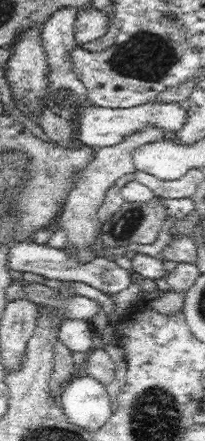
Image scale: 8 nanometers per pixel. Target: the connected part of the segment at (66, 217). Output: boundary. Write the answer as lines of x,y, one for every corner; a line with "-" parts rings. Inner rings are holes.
150,125
150,127
145,127
138,134
125,138
123,143
101,148
100,151
94,154
90,163
75,181
74,187
65,199
65,204
55,220
56,225
67,233
68,241
64,249
72,258
76,259
77,251
80,248
92,248
92,245
94,245
94,239
98,236
101,225
97,212
102,206
108,188
126,173
134,173
137,170
133,162
133,152
145,144
162,140
164,136
165,133
162,127

